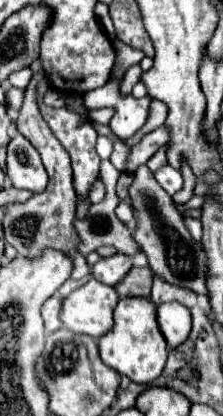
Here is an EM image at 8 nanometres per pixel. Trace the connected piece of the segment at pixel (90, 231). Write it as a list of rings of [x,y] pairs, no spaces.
[[[102,160],[100,174],[102,174],[102,182],[104,182],[104,186],[106,186],[106,196],[104,196],[104,200],[102,200],[100,204],[92,204],[92,206],[88,208],[88,212],[86,212],[84,220],[80,220],[80,218],[76,218],[76,220],[74,220],[74,226],[76,226],[78,236],[80,236],[78,252],[80,252],[82,256],[88,256],[88,254],[90,254],[90,252],[94,252],[96,248],[100,248],[100,246],[106,246],[106,244],[108,244],[108,246],[114,246],[118,252],[132,256],[132,254],[136,254],[140,248],[138,248],[138,244],[130,238],[130,234],[126,232],[126,226],[124,226],[124,224],[116,218],[116,214],[114,214],[114,208],[118,206],[118,198],[116,198],[114,186],[116,186],[116,182],[118,182],[120,172],[112,166],[112,162],[110,162],[110,160]]]

